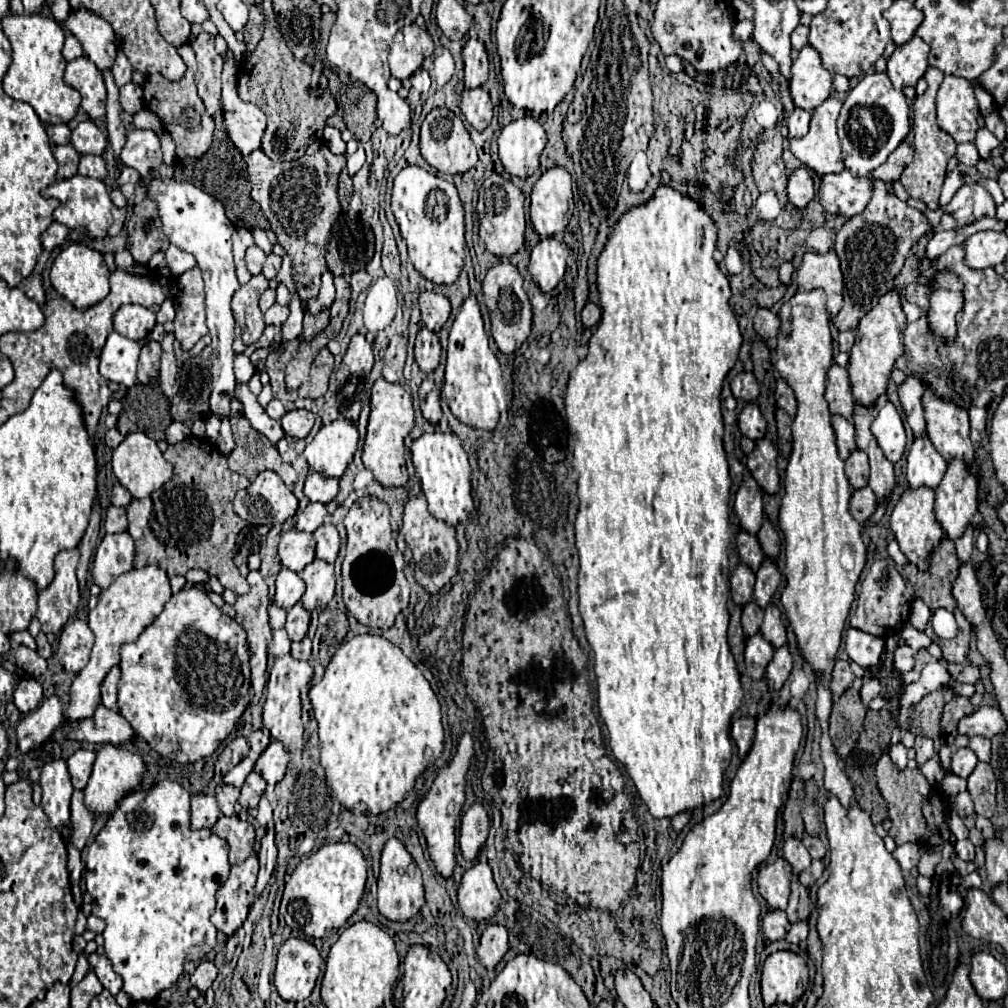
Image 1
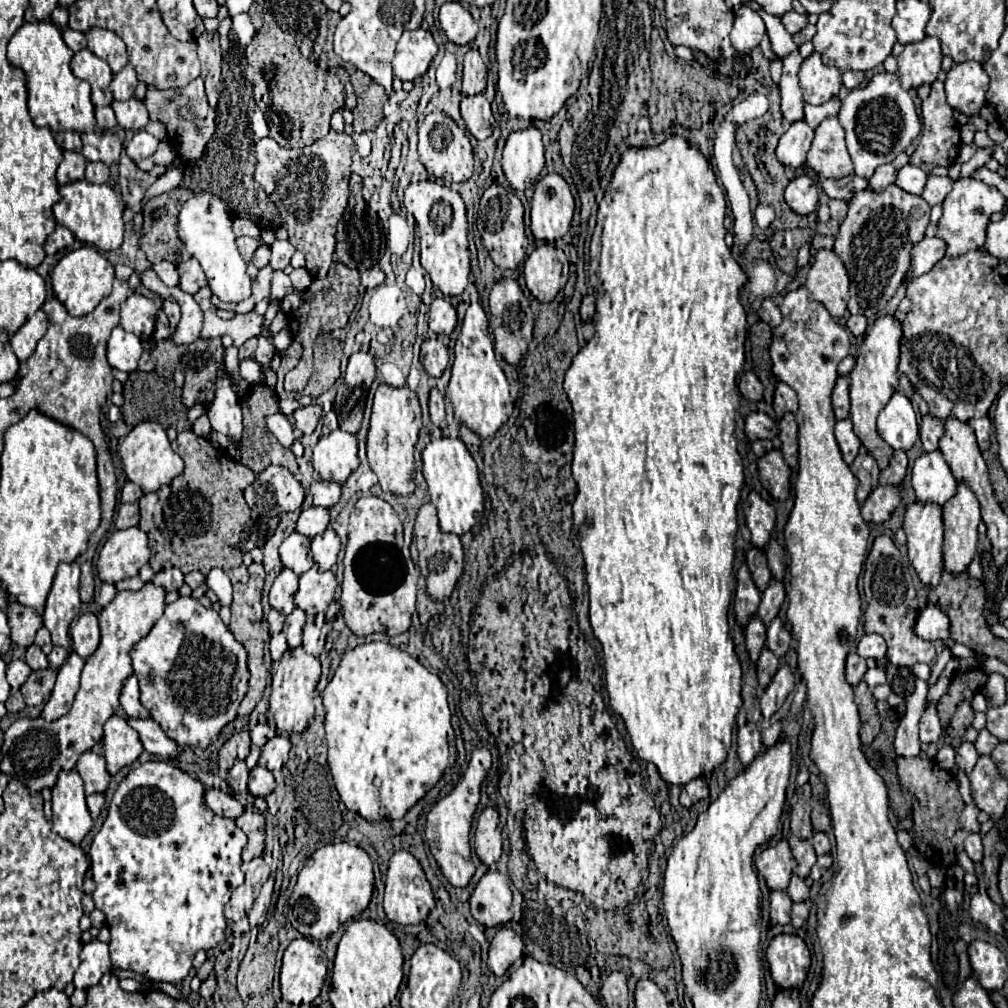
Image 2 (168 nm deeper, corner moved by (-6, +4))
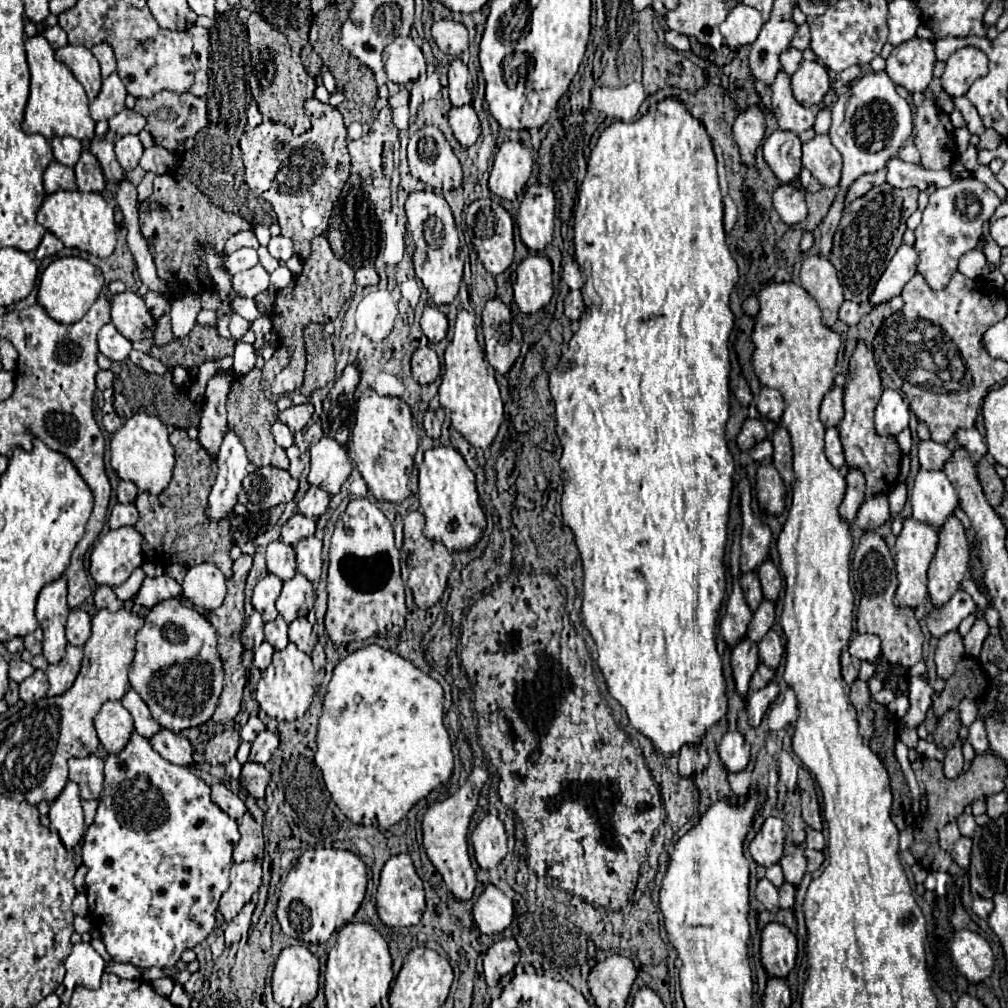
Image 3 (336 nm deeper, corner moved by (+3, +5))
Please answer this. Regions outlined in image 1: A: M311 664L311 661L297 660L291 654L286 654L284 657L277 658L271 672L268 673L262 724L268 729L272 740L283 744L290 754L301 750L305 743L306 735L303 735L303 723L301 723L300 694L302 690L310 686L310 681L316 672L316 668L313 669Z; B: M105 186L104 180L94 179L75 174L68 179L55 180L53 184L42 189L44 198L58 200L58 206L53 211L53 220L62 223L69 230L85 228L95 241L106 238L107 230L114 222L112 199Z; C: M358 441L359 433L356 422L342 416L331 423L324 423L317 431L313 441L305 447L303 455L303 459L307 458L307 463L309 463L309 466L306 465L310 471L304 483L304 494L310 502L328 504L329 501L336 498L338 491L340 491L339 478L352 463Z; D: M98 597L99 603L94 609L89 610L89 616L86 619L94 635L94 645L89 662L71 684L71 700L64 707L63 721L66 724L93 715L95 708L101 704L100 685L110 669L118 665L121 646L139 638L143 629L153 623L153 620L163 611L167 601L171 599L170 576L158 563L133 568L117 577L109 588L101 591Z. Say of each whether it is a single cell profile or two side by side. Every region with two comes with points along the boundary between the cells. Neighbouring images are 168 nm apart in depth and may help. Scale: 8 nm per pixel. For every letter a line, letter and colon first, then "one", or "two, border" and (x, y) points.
A: one
B: one
C: two, border (310, 471), (314, 470), (322, 475), (338, 478)
D: one

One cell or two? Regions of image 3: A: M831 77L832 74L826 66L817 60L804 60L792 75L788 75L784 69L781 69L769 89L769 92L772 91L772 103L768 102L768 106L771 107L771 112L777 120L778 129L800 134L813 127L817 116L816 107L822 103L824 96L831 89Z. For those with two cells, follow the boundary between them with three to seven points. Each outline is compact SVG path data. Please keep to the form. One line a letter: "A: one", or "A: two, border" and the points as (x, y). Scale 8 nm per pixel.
A: two, border (790, 75), (790, 86), (793, 95), (805, 107), (815, 108)

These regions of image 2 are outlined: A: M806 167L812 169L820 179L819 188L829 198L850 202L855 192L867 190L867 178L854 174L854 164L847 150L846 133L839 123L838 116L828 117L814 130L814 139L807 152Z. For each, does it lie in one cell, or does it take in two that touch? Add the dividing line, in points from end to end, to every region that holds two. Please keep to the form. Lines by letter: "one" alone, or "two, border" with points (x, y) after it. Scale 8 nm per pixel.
A: two, border (853, 174), (838, 178), (822, 177), (820, 179)

